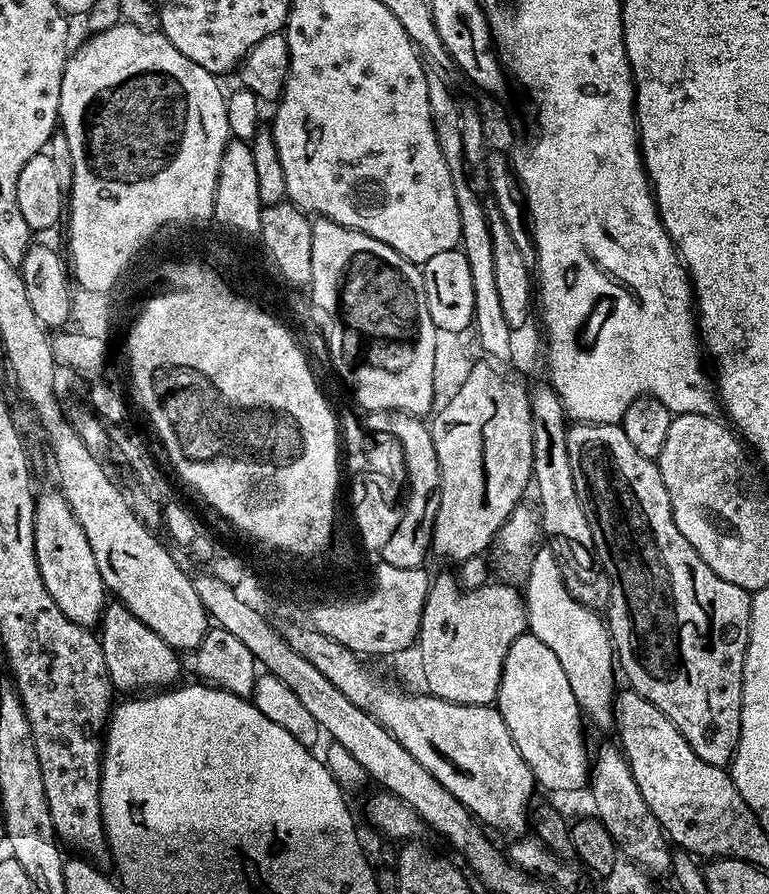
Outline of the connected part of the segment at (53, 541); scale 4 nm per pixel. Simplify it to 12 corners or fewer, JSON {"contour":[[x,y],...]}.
{"contour":[[59,490],[36,496],[42,582],[70,622],[95,629],[106,589]]}

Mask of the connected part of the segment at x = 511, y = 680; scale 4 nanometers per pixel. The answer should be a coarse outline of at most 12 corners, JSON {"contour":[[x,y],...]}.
{"contour":[[519,636],[494,704],[541,789],[589,787],[580,703]]}

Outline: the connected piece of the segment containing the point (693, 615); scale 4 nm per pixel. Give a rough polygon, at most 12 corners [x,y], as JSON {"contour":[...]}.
{"contour":[[620,424],[568,429],[619,671],[731,765],[752,596]]}

